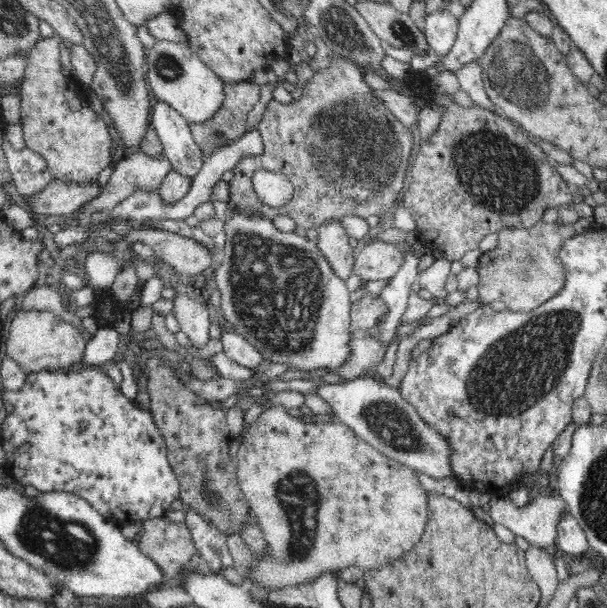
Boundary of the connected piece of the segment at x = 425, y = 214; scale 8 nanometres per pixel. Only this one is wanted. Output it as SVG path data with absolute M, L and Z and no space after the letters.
M414 74L406 82L406 92L419 96L427 104L432 102L444 107L439 127L428 141L422 143L415 155L409 190L403 193L401 200L416 221L420 240L429 249L443 251L443 257L450 262L461 261L467 251L479 247L486 235L509 227L529 229L542 219L545 209L571 204L575 191L555 170L544 147L539 146L527 133L518 131L504 114L477 105L459 106L450 95L435 96L430 89L430 81L415 79Z

